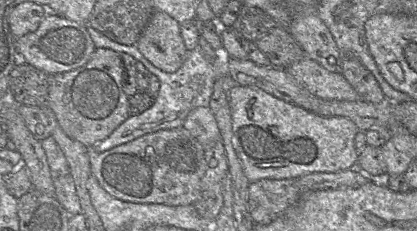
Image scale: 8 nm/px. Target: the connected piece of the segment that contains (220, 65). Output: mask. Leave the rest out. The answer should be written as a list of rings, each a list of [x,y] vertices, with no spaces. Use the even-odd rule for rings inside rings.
[[[87,26],[87,31],[96,48],[108,48],[117,53],[131,55],[136,61],[141,62],[152,75],[156,76],[160,84],[153,106],[139,115],[130,115],[106,139],[104,139],[104,141],[98,142],[97,147],[92,147],[96,152],[107,151],[115,146],[130,142],[158,130],[174,129],[182,126],[186,116],[192,109],[197,107],[209,107],[215,81],[218,77],[228,74],[228,60],[230,57],[223,46],[215,50],[213,65],[205,59],[199,47],[196,47],[194,50],[188,51],[185,61],[177,71],[168,73],[160,70],[149,62],[141,54],[136,45],[123,45],[112,41],[90,26]],[[196,75],[201,75],[203,80],[203,86],[199,92],[194,91],[191,88],[192,79]]]

